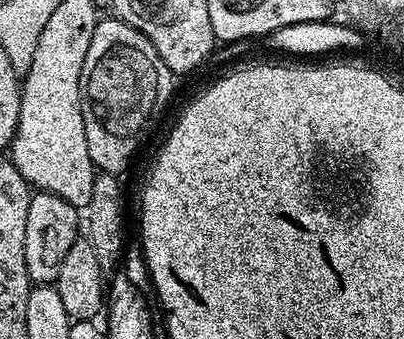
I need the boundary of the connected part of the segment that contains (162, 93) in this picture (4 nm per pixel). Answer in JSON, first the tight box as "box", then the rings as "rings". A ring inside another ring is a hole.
{"box":[80,18,175,174],"rings":[[[117,18],[99,19],[80,70],[80,98],[88,154],[99,173],[122,174],[134,151],[166,108],[174,92],[175,73],[164,66],[160,54],[143,32]]]}

